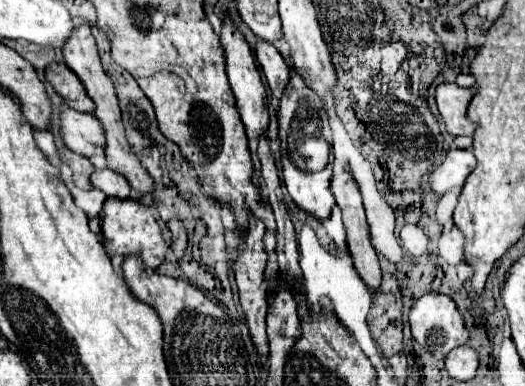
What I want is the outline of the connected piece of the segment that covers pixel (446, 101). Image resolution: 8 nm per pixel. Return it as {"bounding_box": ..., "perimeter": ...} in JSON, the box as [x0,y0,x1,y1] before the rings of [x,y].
{"bounding_box":[435,83,475,137],"perimeter":[[[441,83],[437,87],[435,99],[441,111],[441,117],[447,125],[447,131],[455,137],[459,135],[473,135],[475,123],[467,119],[467,105],[473,99],[475,89],[459,87],[457,83]]]}

